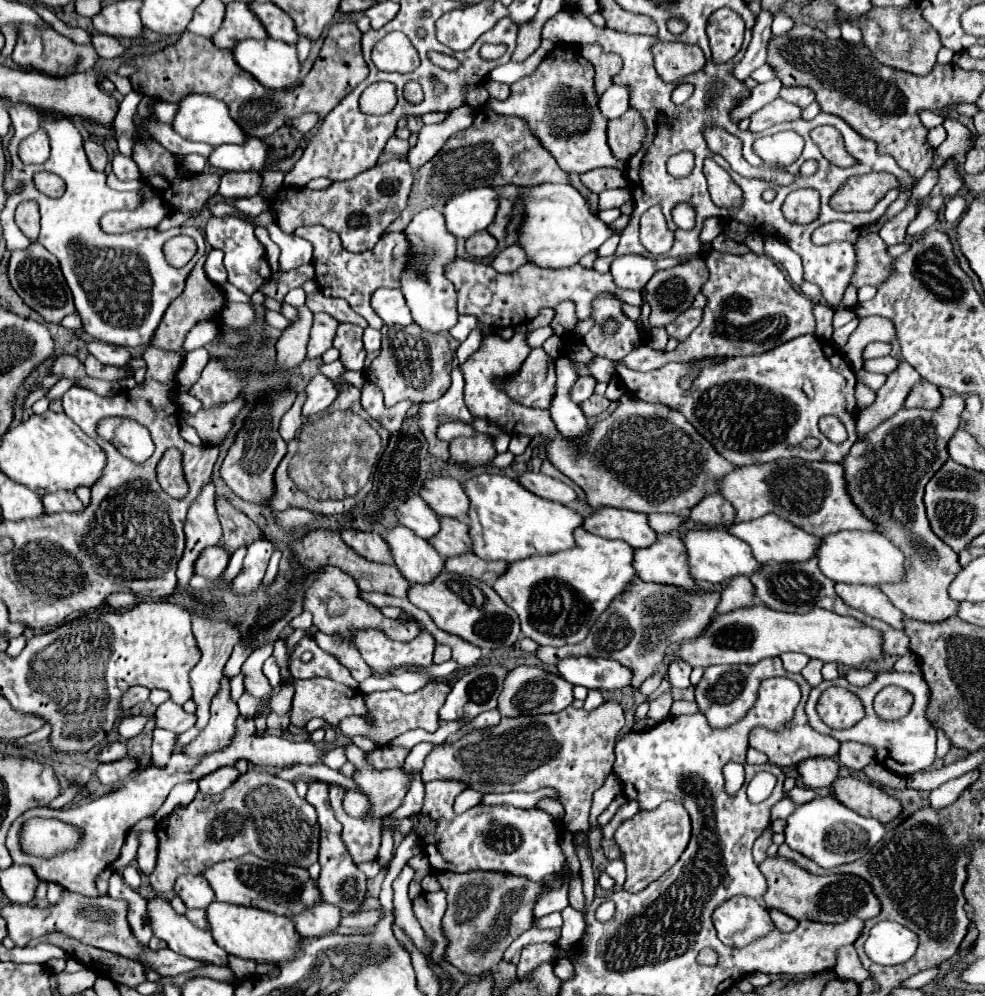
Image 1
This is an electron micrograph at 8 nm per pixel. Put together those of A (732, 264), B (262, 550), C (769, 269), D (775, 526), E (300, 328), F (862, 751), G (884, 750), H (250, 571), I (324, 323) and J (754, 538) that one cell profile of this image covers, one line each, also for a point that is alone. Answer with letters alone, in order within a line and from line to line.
A C
B H
D J
E
F
G
I

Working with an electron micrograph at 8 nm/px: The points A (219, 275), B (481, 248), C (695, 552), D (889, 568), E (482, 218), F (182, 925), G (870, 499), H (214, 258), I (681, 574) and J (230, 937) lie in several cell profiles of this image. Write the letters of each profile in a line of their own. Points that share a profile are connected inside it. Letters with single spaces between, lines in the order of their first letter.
A H
B
C
D
E
F
G
I
J

